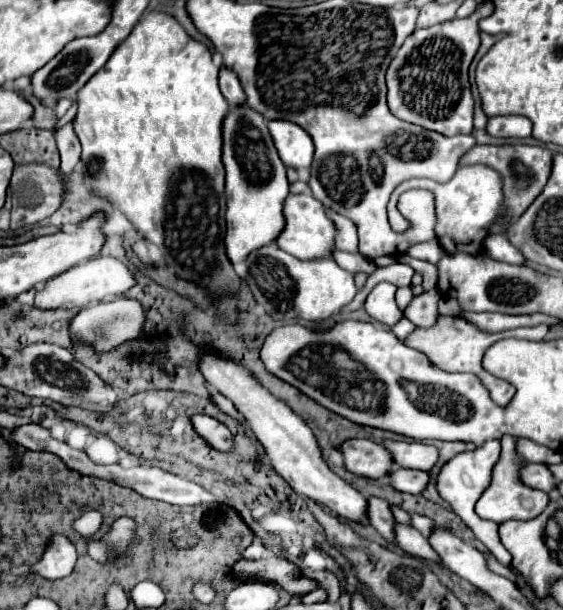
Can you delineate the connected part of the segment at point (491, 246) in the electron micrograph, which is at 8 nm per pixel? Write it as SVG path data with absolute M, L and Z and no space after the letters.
M491 234L485 240L485 250L491 258L499 260L499 262L509 262L509 264L525 264L525 256L521 254L519 248L515 248L509 240L505 240L505 236L501 234Z

